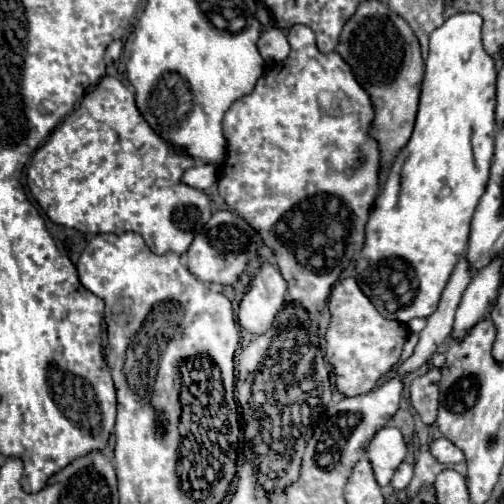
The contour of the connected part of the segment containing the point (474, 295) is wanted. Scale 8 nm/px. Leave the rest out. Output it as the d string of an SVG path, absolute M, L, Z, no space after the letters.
M498 258L494 268L486 268L482 276L474 276L474 280L470 280L454 316L454 326L450 332L452 340L462 340L472 326L490 314L500 288L500 266L502 262Z

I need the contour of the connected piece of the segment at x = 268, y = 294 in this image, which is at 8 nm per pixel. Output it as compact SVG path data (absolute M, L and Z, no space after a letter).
M262 264L238 306L238 322L254 334L266 332L286 302L286 280L274 264Z

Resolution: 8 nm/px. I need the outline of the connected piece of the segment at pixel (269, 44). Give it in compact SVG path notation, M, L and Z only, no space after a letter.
M270 28L268 32L262 32L256 46L266 64L282 62L290 54L290 44L280 28Z

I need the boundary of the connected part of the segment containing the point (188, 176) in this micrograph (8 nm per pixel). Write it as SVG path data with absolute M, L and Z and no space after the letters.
M196 164L194 168L186 170L184 172L184 178L182 178L186 184L194 186L194 188L200 188L200 190L206 190L210 188L216 180L218 180L218 168L214 164Z

